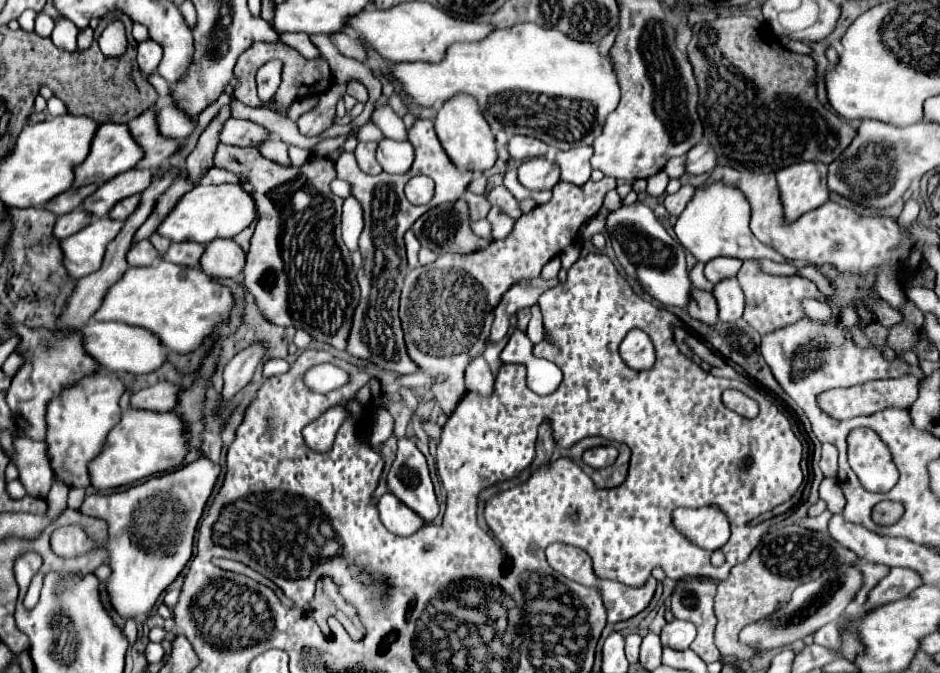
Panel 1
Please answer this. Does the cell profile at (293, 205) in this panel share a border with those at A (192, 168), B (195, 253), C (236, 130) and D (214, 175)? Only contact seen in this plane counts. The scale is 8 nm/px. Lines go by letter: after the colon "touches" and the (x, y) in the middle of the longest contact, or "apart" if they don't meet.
A: touches (213, 154)
B: apart
C: touches (236, 145)
D: touches (227, 170)

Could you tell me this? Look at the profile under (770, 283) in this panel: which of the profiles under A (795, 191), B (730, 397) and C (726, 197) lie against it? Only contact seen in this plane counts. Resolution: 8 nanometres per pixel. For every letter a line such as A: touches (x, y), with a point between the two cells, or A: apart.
A: apart
B: apart
C: touches (751, 258)

